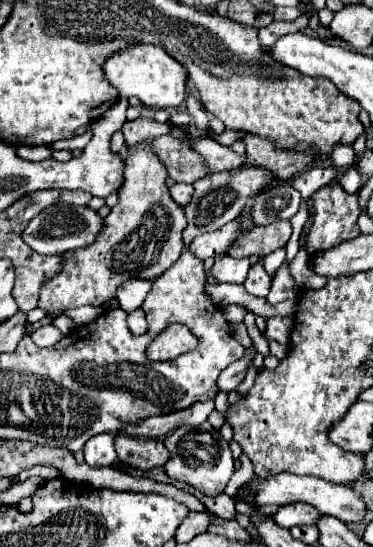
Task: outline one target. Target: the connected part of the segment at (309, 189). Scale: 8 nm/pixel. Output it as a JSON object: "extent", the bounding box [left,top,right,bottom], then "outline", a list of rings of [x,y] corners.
{"extent":[289,166,337,200],"outline":[[[315,166],[315,168],[307,170],[307,172],[301,174],[301,176],[293,176],[293,178],[289,180],[289,184],[291,184],[295,190],[299,190],[299,194],[301,194],[303,200],[307,200],[317,188],[329,184],[335,176],[337,176],[337,170],[335,170],[335,168],[331,168],[331,166],[329,166],[329,168]]]}

